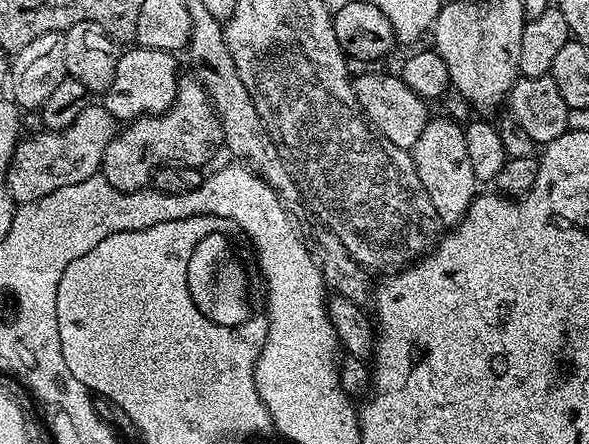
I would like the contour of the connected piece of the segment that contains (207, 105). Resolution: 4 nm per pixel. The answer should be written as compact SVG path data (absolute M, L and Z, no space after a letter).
M184 76L175 94L175 103L164 113L144 115L122 128L105 149L101 175L117 191L138 193L152 184L155 173L164 165L207 167L223 145L219 116L202 81Z

